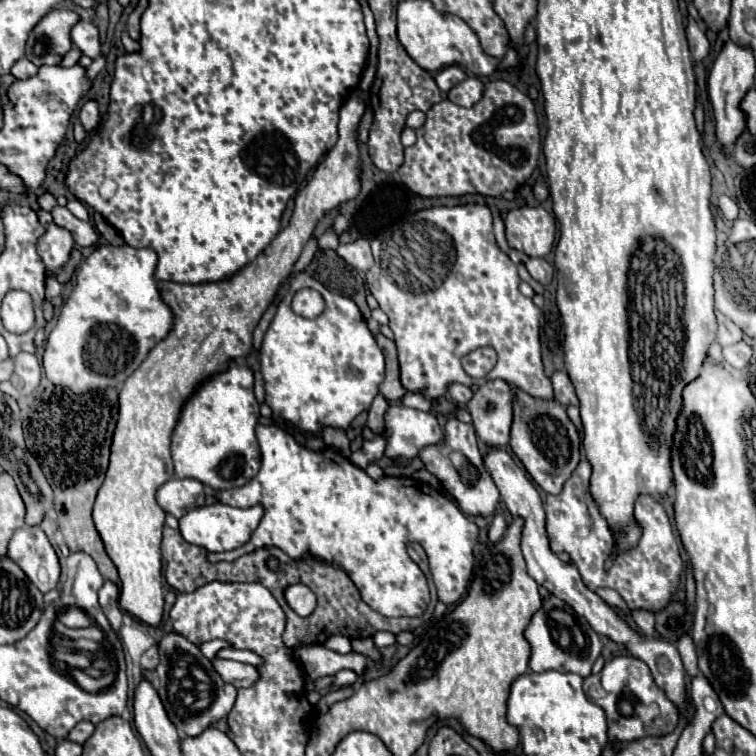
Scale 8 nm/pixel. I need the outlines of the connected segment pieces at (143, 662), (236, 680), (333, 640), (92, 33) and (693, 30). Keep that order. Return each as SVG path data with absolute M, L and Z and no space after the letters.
M153 644L153 646L151 646L151 648L141 656L139 666L141 666L143 670L155 670L157 664L159 664L159 646Z
M213 658L213 666L217 670L217 674L233 684L235 688L247 688L257 680L257 670L251 664L241 664L241 662L233 662L233 660L223 660L223 658Z
M341 634L331 636L331 638L325 642L325 646L341 654L348 654L352 651L351 640L347 637L341 636Z
M79 22L73 30L71 30L71 40L77 48L83 50L83 54L87 54L89 58L97 58L97 54L101 52L101 44L99 44L99 28L95 22Z
M689 18L687 24L687 40L695 60L703 60L709 54L709 40L705 38L705 32L699 28L699 24L693 18Z

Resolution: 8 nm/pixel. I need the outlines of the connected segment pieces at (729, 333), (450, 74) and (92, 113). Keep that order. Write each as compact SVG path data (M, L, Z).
M717 312L717 320L719 320L719 332L717 332L717 342L721 346L729 346L735 342L743 340L743 332L739 330L737 324L733 324L727 316L723 316L721 312Z
M447 66L435 74L435 82L437 82L439 90L443 90L443 92L449 92L455 84L459 84L465 78L467 78L467 74L459 66Z
M95 100L85 102L85 106L79 112L79 120L81 120L85 132L93 132L99 122L99 104Z

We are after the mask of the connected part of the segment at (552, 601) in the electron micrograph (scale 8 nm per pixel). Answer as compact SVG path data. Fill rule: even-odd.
M549 596L549 598L545 598L543 600L543 606L539 608L539 612L535 612L535 616L531 618L531 622L529 622L529 626L525 628L525 638L527 638L527 642L529 642L529 646L531 646L531 656L529 656L529 668L533 670L533 672L545 672L545 670L559 670L559 672L575 672L575 674L579 674L579 676L589 676L591 674L591 666L593 666L593 662L595 662L595 658L601 654L601 648L603 648L603 644L601 644L601 638L587 626L587 622L583 622L583 618L579 618L577 614L575 614L575 618L577 618L577 622L579 622L579 626L581 626L581 630L585 632L585 638L589 638L589 640L593 640L593 642L587 642L589 644L589 650L587 650L587 656L583 656L583 654L575 654L575 652L569 652L569 650L563 650L561 646L557 646L557 642L553 640L553 636L551 636L551 630L549 630L549 624L547 624L547 612L551 610L551 608L561 608L561 610L571 610L563 600L559 600L559 598L555 598L555 596Z

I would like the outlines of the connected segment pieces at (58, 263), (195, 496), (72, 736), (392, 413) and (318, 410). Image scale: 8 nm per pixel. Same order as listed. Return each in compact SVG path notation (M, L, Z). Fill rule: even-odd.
M47 224L45 236L37 240L37 252L45 264L47 278L55 278L55 274L61 272L63 264L67 262L75 242L69 230L59 228L55 224Z
M171 478L157 490L157 504L167 514L181 518L185 510L205 504L205 488L191 478Z
M79 722L71 732L69 732L69 740L73 740L73 742L79 742L79 744L83 744L91 734L93 734L93 730L95 730L95 724L93 722Z
M407 406L389 408L385 414L385 456L393 462L399 458L413 460L425 446L443 442L443 428L431 412Z
M299 272L281 298L259 350L267 406L275 416L299 426L303 432L315 434L319 428L327 426L347 430L351 420L371 406L385 376L385 362L379 346L361 344L377 342L357 304L347 296L329 292L309 274ZM301 288L315 288L325 298L327 306L319 318L307 320L291 310L289 298Z

